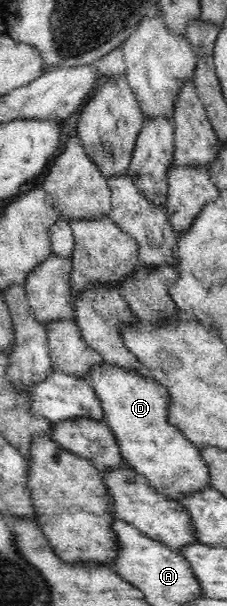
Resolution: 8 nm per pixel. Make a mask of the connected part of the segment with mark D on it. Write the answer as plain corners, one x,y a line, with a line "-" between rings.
100,362
85,378
93,387
105,416
104,421
114,433
120,446
121,456
137,473
142,474
159,494
171,500
179,500
185,495
210,487
209,468
200,450
175,425
167,420
170,396
168,390
156,383
151,376
139,375
135,369
125,369
117,365

